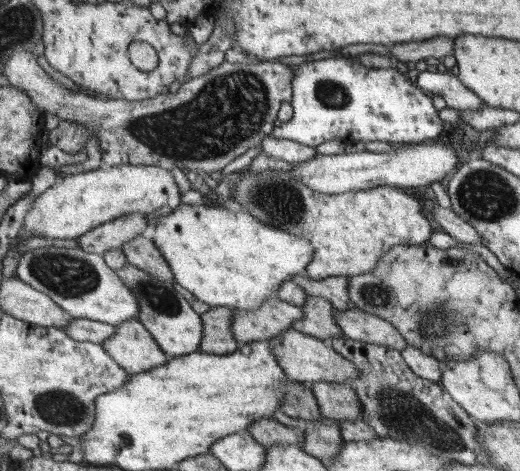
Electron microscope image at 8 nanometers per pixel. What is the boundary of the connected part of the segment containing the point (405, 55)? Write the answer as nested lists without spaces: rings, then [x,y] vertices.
[[[429,39],[421,43],[401,43],[401,45],[389,45],[391,53],[397,61],[423,61],[427,57],[443,59],[445,55],[453,55],[453,39]]]

